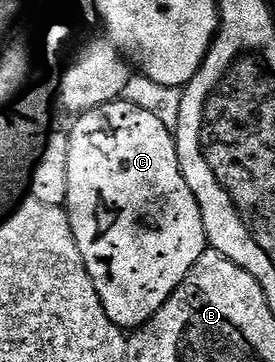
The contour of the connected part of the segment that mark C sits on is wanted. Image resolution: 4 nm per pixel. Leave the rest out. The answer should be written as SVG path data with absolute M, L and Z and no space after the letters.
M121 98L115 104L104 105L92 113L85 113L78 124L70 128L72 141L70 142L70 194L66 211L72 219L72 229L78 242L78 250L82 250L82 258L86 262L86 270L98 290L98 298L110 318L121 330L136 330L148 323L166 301L176 293L176 289L192 274L192 267L202 258L204 252L209 251L208 234L204 229L202 210L182 174L182 166L176 149L176 137L173 129L166 127L150 110L142 110L138 106L128 103Z

